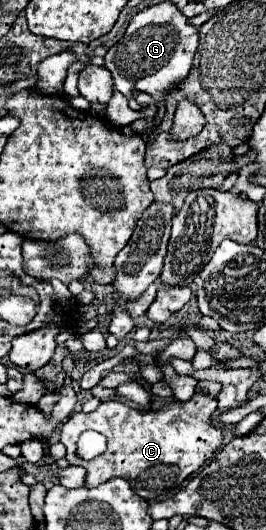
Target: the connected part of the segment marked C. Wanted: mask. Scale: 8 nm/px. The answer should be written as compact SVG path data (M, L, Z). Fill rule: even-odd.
M196 392L188 402L166 402L156 410L138 410L124 400L106 400L92 414L72 414L60 426L60 442L66 446L66 460L86 468L86 488L100 486L114 476L122 476L132 484L132 490L152 502L182 486L212 454L222 446L220 428L212 426L216 400L208 394ZM84 430L102 432L108 438L108 448L102 456L86 462L76 456L76 438Z

